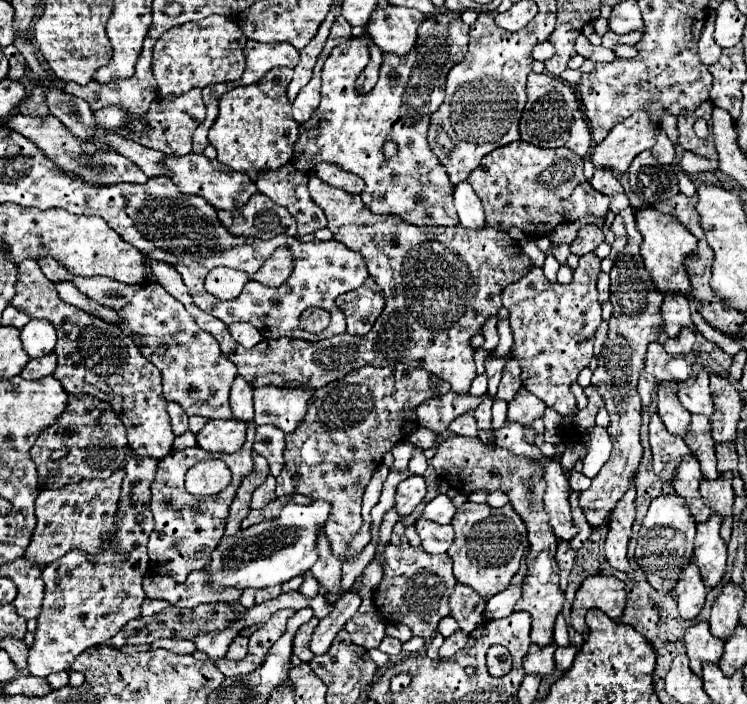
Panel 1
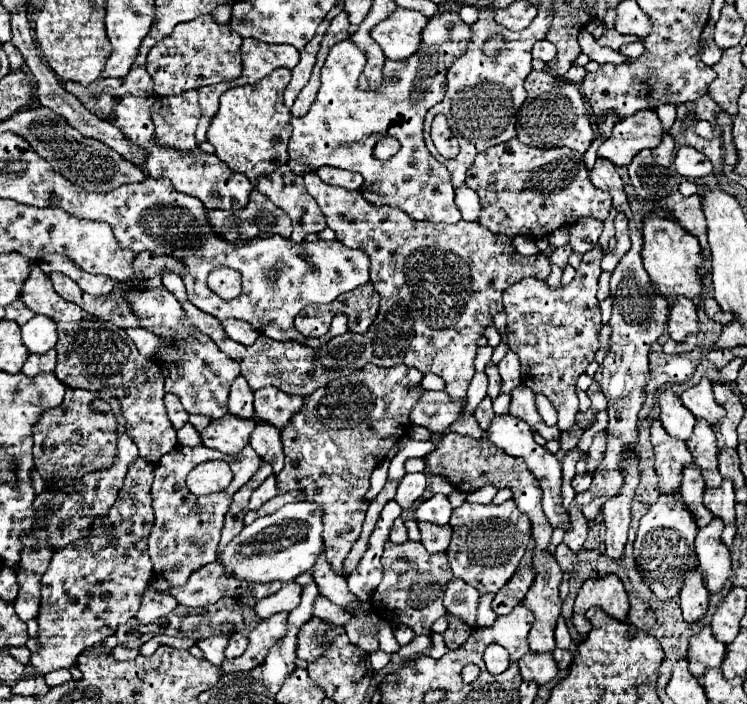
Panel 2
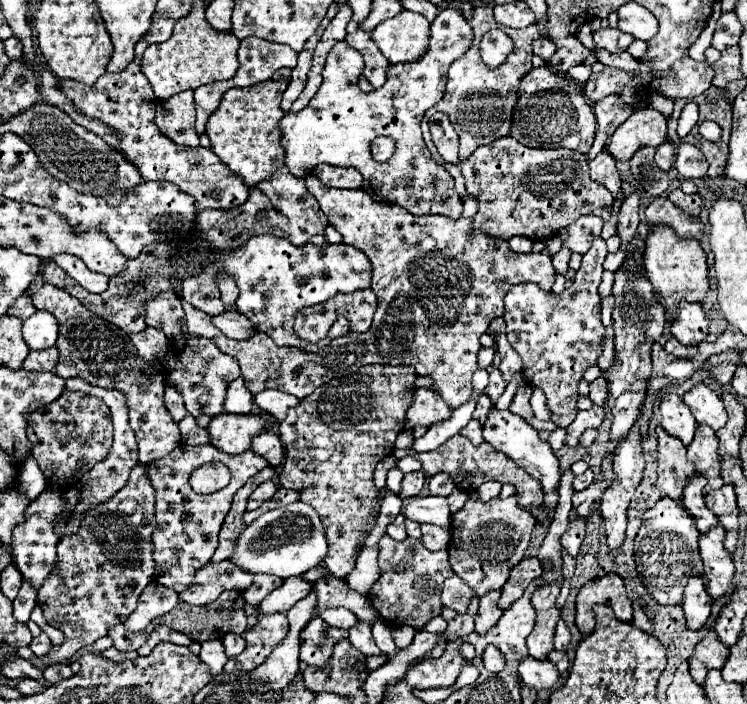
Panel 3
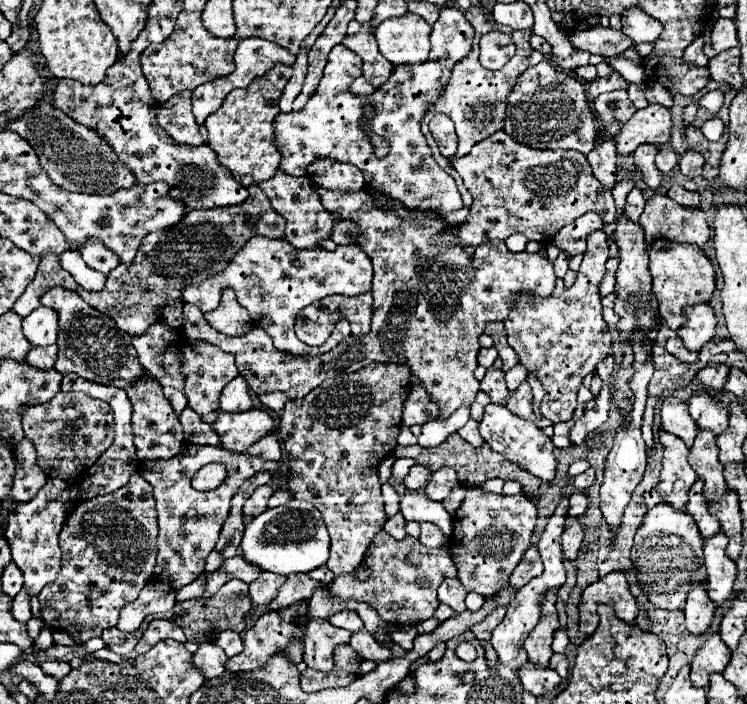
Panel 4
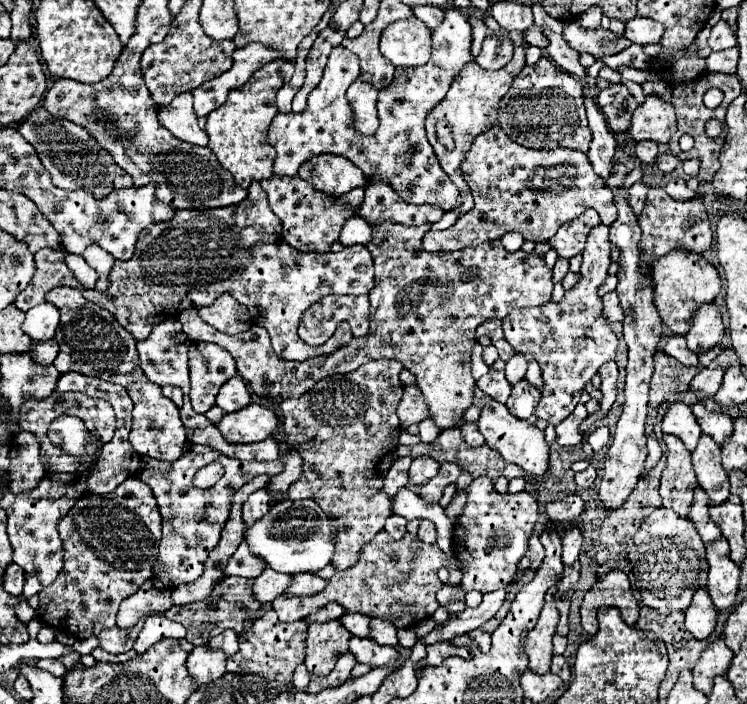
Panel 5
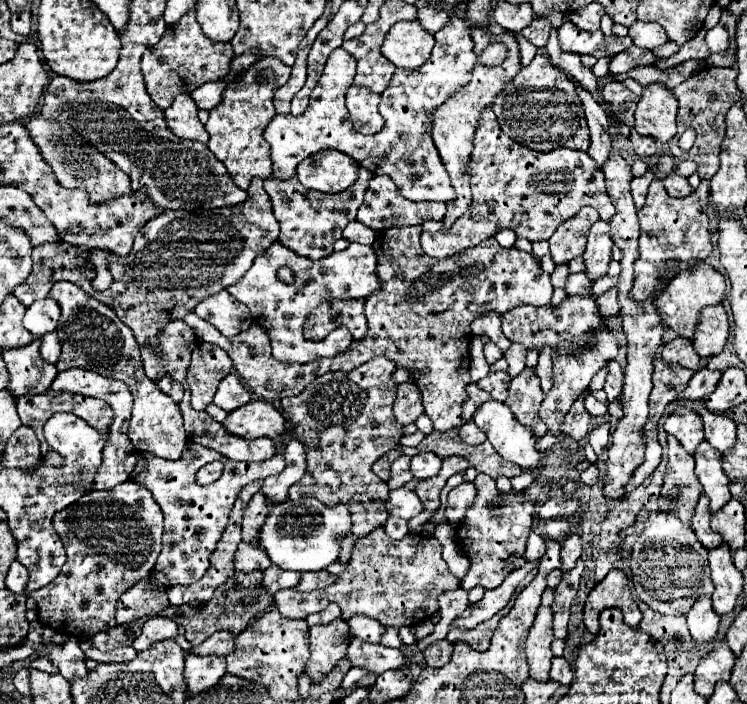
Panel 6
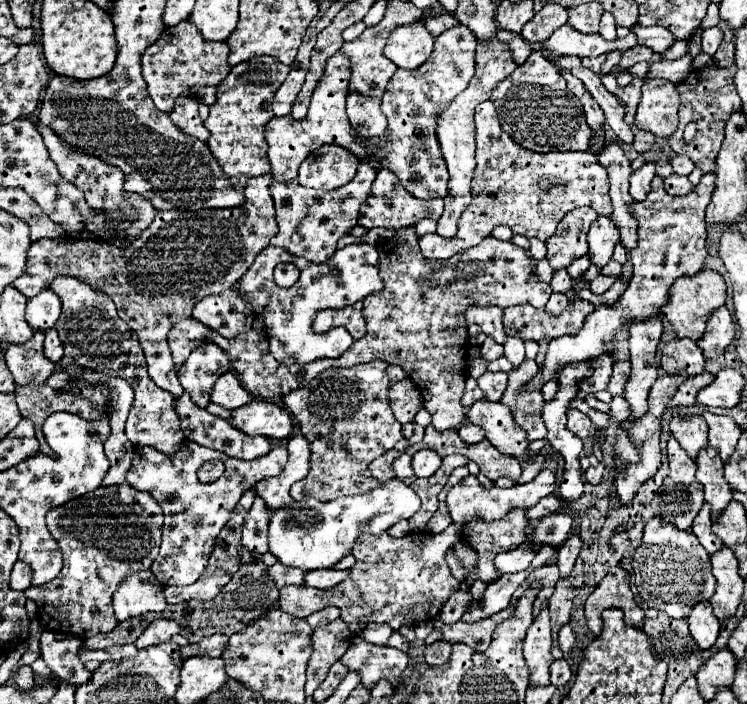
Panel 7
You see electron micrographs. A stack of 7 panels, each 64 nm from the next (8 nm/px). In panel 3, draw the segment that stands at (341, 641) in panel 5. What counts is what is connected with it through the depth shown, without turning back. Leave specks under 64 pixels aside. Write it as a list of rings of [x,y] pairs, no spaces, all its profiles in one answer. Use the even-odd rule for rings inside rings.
[[[312,618],[300,634],[300,660],[308,666],[326,666],[334,644],[342,638],[348,638],[348,630],[328,626],[322,618]]]

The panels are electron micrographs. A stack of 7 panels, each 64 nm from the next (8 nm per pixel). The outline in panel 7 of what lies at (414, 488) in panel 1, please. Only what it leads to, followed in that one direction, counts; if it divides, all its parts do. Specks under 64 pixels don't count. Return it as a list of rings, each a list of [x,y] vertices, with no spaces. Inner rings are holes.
[[[420,450],[420,452],[416,452],[412,456],[414,476],[422,476],[422,478],[432,476],[440,468],[440,462],[442,462],[442,458],[436,452],[432,452],[432,450]]]

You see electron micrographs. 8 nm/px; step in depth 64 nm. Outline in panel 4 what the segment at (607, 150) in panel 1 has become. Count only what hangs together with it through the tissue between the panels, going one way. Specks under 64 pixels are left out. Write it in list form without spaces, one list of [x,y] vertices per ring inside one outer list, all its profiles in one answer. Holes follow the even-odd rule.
[[[648,104],[636,110],[636,114],[616,134],[616,146],[620,154],[634,152],[640,144],[664,146],[670,140],[672,112],[660,104]]]

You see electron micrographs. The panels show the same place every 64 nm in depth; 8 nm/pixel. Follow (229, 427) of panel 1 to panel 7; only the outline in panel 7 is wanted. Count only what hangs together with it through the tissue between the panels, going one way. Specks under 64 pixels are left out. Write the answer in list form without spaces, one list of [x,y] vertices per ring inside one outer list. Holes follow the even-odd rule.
[[[252,400],[236,408],[232,414],[232,426],[250,436],[266,436],[276,440],[290,438],[296,430],[290,414],[282,406],[266,400]]]

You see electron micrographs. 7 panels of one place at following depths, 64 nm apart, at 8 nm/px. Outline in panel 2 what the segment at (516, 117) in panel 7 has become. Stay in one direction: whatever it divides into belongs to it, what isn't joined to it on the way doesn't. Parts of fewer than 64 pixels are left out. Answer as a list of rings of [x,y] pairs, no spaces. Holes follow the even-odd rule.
[[[532,70],[524,82],[528,98],[520,106],[518,124],[516,124],[516,138],[528,146],[536,148],[556,148],[566,146],[580,154],[588,150],[594,140],[592,116],[588,114],[584,96],[578,90],[578,84],[560,80],[552,76],[548,70]]]

